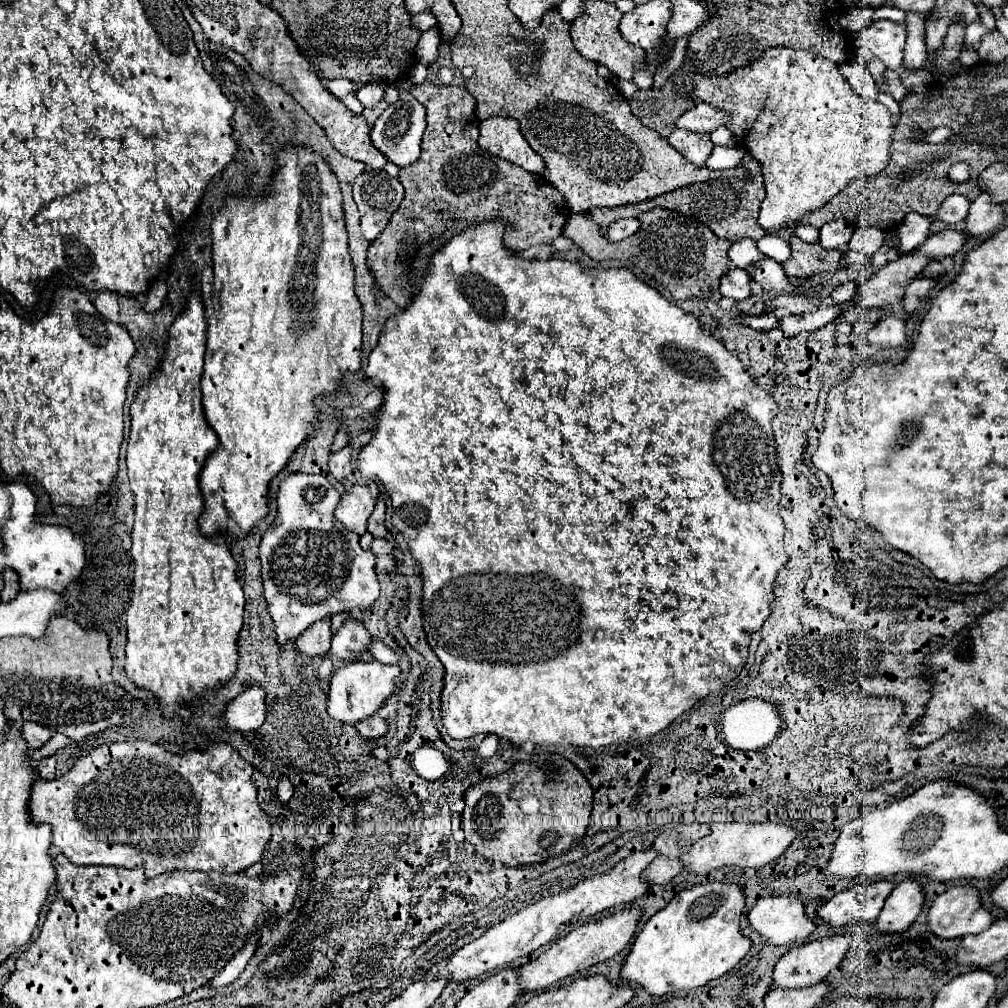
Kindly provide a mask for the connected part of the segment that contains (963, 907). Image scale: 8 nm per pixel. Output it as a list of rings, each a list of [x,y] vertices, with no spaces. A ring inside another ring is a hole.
[[[962,884],[936,896],[928,910],[930,930],[940,938],[960,938],[986,930],[994,916],[984,908],[980,892]]]

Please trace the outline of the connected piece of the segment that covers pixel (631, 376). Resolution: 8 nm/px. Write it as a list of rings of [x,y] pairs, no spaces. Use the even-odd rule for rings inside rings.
[[[490,220],[480,222],[472,230],[466,230],[460,236],[452,238],[438,254],[434,254],[432,266],[428,268],[428,274],[424,276],[420,292],[414,296],[412,304],[386,322],[386,328],[380,334],[378,346],[370,354],[370,362],[366,368],[368,378],[380,380],[384,388],[384,400],[378,416],[378,428],[374,428],[368,446],[362,448],[358,468],[362,476],[374,476],[384,484],[392,500],[392,526],[406,538],[412,558],[420,564],[424,632],[430,648],[444,666],[440,716],[444,728],[452,738],[470,738],[474,734],[484,732],[484,734],[496,734],[498,738],[508,740],[516,746],[530,740],[532,744],[574,744],[586,748],[600,748],[628,742],[632,738],[634,740],[646,738],[664,730],[682,712],[690,710],[698,700],[702,700],[710,692],[716,692],[724,688],[728,682],[732,682],[746,664],[752,634],[760,630],[764,620],[770,616],[770,602],[774,600],[774,580],[790,560],[782,542],[784,522],[778,514],[782,474],[776,462],[776,442],[770,424],[778,412],[778,406],[774,398],[752,380],[752,376],[738,360],[736,352],[726,350],[720,340],[704,334],[694,314],[688,314],[682,308],[670,304],[652,286],[638,280],[630,270],[626,268],[586,270],[580,264],[568,260],[522,260],[514,252],[502,246],[502,234],[504,234],[502,230],[504,224]]]

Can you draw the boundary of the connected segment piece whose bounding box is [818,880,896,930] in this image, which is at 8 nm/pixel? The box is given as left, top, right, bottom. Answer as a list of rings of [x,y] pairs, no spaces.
[[[888,880],[854,884],[852,888],[842,890],[830,898],[818,910],[818,916],[836,930],[846,924],[858,924],[862,920],[872,922],[880,914],[884,900],[890,896],[894,886],[896,884]]]

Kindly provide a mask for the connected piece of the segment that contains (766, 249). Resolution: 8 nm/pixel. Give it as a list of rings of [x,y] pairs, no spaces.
[[[766,234],[758,240],[758,250],[768,256],[774,258],[776,262],[786,262],[790,256],[790,246],[782,236],[774,236],[774,234]]]

